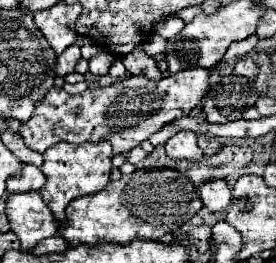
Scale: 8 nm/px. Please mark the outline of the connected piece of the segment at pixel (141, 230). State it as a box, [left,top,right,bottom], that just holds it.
[61,167,201,245]

